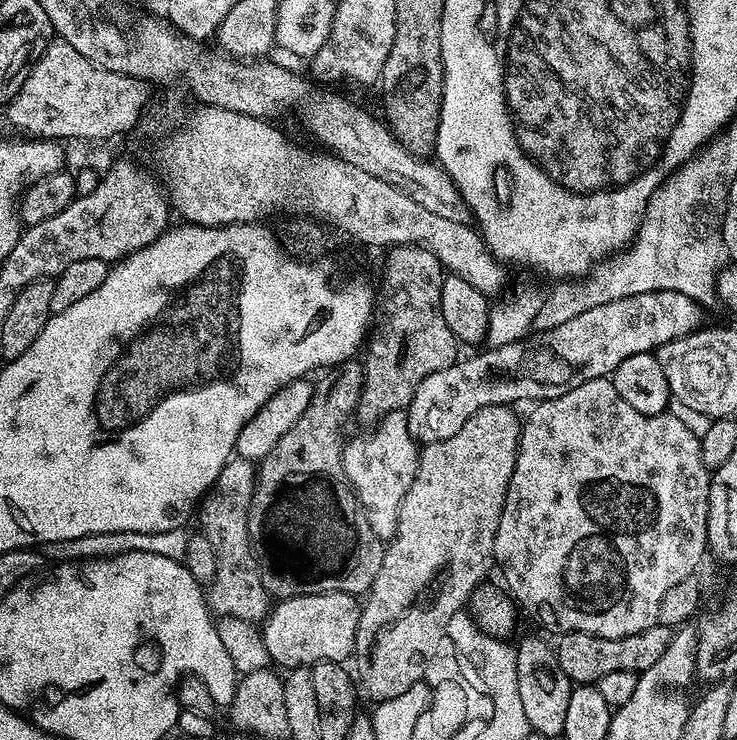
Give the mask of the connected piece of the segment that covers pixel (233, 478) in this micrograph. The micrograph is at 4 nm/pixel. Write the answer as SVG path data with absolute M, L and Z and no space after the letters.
M228 460L198 505L200 524L204 527L201 528L202 534L210 538L210 546L214 546L214 554L218 558L218 574L206 588L209 609L217 617L237 616L260 622L270 611L270 597L262 586L260 571L256 568L256 553L252 550L248 533L248 511L252 495L256 493L257 471L257 465L251 460Z

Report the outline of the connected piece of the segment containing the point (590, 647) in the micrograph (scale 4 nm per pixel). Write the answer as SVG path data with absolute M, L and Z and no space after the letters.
M656 623L650 630L642 630L642 634L630 634L626 638L598 638L585 632L565 632L555 641L558 666L570 677L573 685L595 685L597 680L606 678L613 670L630 670L634 673L645 672L666 654L666 646L670 646L674 632L671 627Z

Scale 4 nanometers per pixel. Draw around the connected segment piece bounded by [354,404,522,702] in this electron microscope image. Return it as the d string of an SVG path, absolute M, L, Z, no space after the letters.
M491 404L488 407L483 407L482 410L478 410L477 414L472 414L453 437L427 444L421 449L415 480L411 484L410 490L406 492L402 506L399 507L399 522L396 533L385 549L382 566L366 594L368 602L365 606L363 603L363 606L359 609L356 622L356 651L354 653L356 668L354 667L354 672L358 677L359 687L363 691L365 688L373 696L373 701L379 702L390 698L398 698L398 694L406 694L406 690L410 690L410 686L421 683L424 675L420 665L421 659L427 657L430 650L434 650L434 646L445 636L446 625L450 622L450 618L454 618L454 614L462 611L469 603L473 590L479 587L487 577L485 575L488 570L493 569L495 563L493 554L494 537L498 530L498 521L505 502L506 490L509 488L513 468L516 465L517 446L520 443L520 429L522 427L521 419L517 418L512 411L514 410L509 405Z

